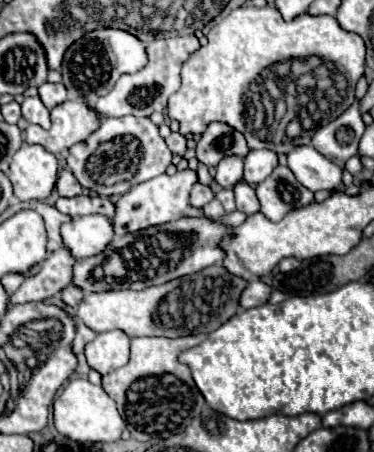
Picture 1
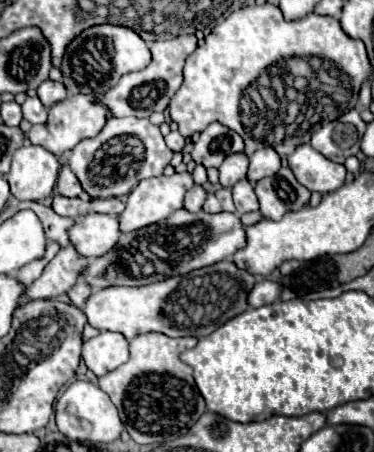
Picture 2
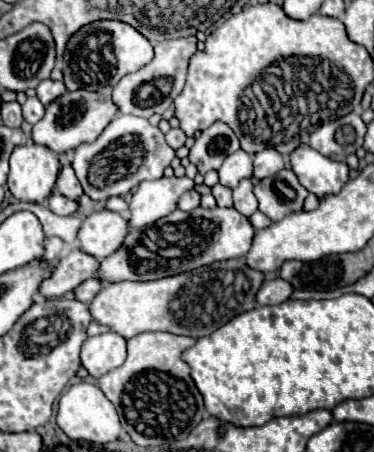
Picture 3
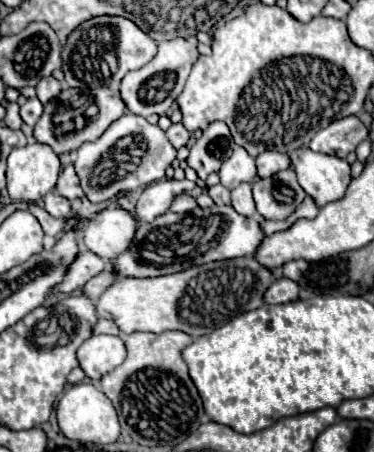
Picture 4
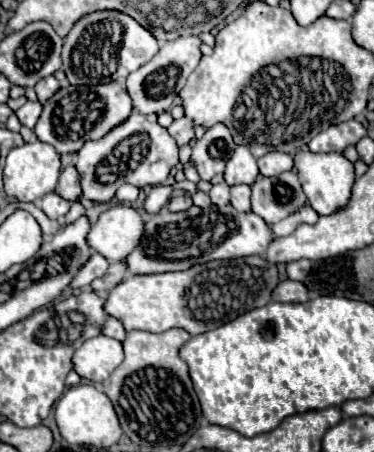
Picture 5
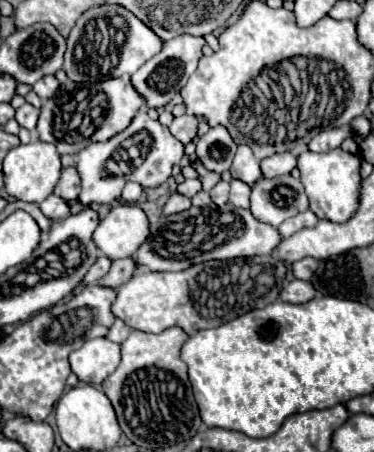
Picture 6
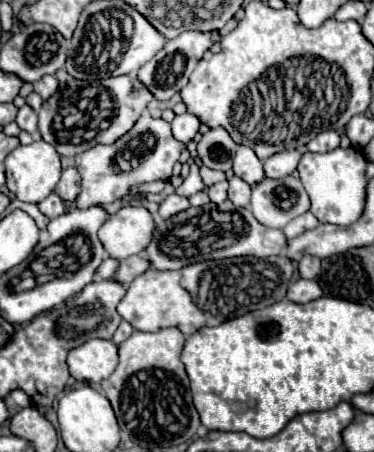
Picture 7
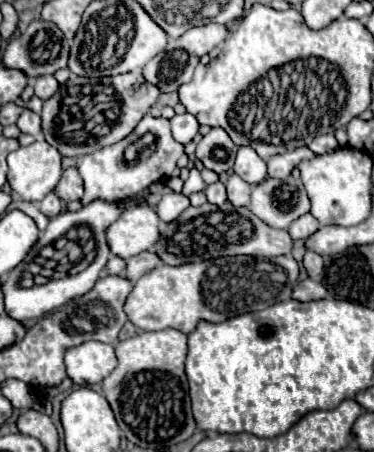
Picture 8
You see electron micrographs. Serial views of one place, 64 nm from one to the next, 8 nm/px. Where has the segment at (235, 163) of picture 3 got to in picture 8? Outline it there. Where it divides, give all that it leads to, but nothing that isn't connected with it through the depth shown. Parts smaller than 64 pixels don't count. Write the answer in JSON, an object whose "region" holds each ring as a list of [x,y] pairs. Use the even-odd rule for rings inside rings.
{"region":[[[240,146],[236,154],[236,164],[234,172],[246,180],[248,184],[260,184],[268,174],[266,174],[266,162],[250,148],[250,146]]]}

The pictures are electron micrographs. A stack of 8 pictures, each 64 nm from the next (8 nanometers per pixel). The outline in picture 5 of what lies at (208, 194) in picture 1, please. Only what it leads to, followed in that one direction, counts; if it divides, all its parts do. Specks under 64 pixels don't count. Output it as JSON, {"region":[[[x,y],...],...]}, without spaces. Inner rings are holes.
{"region":[[[176,194],[176,196],[172,196],[170,202],[168,202],[168,210],[170,210],[170,212],[184,212],[184,210],[188,210],[190,206],[192,206],[190,194]]]}

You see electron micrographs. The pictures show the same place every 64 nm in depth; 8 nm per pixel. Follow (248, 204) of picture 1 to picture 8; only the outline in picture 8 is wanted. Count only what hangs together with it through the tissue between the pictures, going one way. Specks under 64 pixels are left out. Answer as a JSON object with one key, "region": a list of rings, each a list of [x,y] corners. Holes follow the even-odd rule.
{"region":[[[230,174],[226,182],[228,190],[228,200],[238,208],[238,206],[248,206],[250,200],[250,184],[246,184],[238,174]]]}

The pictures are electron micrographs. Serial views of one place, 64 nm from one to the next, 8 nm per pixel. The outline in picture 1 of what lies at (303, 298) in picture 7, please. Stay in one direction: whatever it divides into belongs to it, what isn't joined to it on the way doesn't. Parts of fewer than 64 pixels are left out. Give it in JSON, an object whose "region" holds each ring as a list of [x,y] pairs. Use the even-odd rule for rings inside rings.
{"region":[[[254,278],[248,282],[248,288],[244,288],[244,292],[240,294],[240,306],[242,308],[256,308],[268,302],[272,288],[266,286],[262,280]]]}

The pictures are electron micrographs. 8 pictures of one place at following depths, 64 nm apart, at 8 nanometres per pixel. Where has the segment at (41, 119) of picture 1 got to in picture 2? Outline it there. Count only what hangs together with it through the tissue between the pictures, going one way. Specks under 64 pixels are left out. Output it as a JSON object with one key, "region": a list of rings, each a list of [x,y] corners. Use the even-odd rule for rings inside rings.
{"region":[[[38,96],[26,98],[26,102],[22,104],[22,114],[30,124],[46,124],[46,120],[48,120],[48,110],[38,100]]]}

